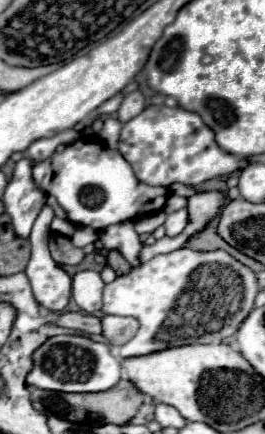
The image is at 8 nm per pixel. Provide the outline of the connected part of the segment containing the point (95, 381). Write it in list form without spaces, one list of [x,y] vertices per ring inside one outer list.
[[[57,335],[49,337],[33,353],[33,369],[27,375],[27,385],[47,391],[93,393],[115,387],[119,379],[121,379],[121,363],[111,355],[105,343],[97,343],[81,335]]]

